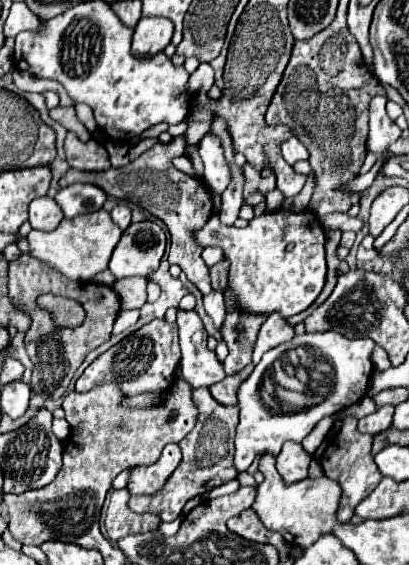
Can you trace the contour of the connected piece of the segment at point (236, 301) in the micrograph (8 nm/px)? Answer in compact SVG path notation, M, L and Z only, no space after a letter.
M266 212L254 218L246 228L224 226L218 216L212 216L208 224L196 232L196 240L202 246L220 246L224 256L230 258L230 276L224 294L230 310L238 308L252 314L280 312L284 318L290 318L318 298L326 282L326 234L318 218L312 212L308 214L310 218L300 220L294 212Z

